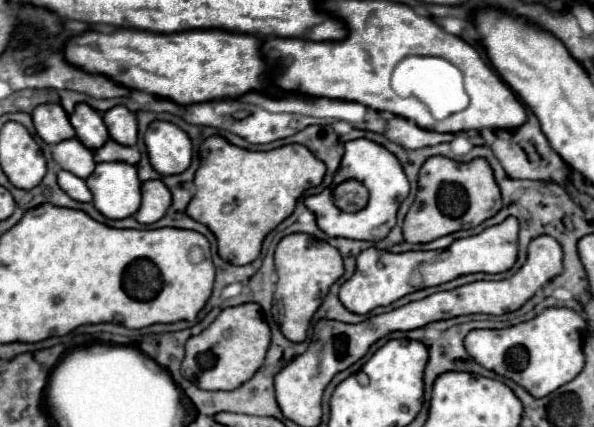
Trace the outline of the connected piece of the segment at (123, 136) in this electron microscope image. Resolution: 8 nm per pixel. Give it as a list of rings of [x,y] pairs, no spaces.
[[[115,106],[103,114],[103,122],[111,138],[123,146],[135,146],[137,142],[137,118],[125,106]]]

